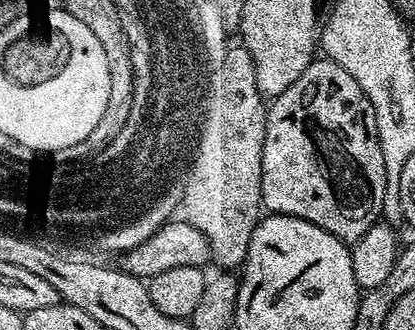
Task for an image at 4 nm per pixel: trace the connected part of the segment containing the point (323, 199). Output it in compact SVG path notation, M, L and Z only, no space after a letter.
M327 56L321 57L321 59L321 62L320 59L313 60L306 68L306 72L302 72L302 76L298 76L298 80L294 80L294 84L290 84L290 88L286 88L286 92L282 92L282 96L271 99L270 105L267 107L266 136L262 144L260 200L265 211L274 214L289 214L295 218L301 218L326 232L330 232L340 242L351 244L357 242L362 236L366 236L366 232L370 230L375 222L381 221L384 213L382 192L386 192L386 164L382 164L378 124L374 116L374 108L370 104L366 92L362 92L358 80L354 80L354 76L350 76L350 72L346 72L346 68L342 68Z

